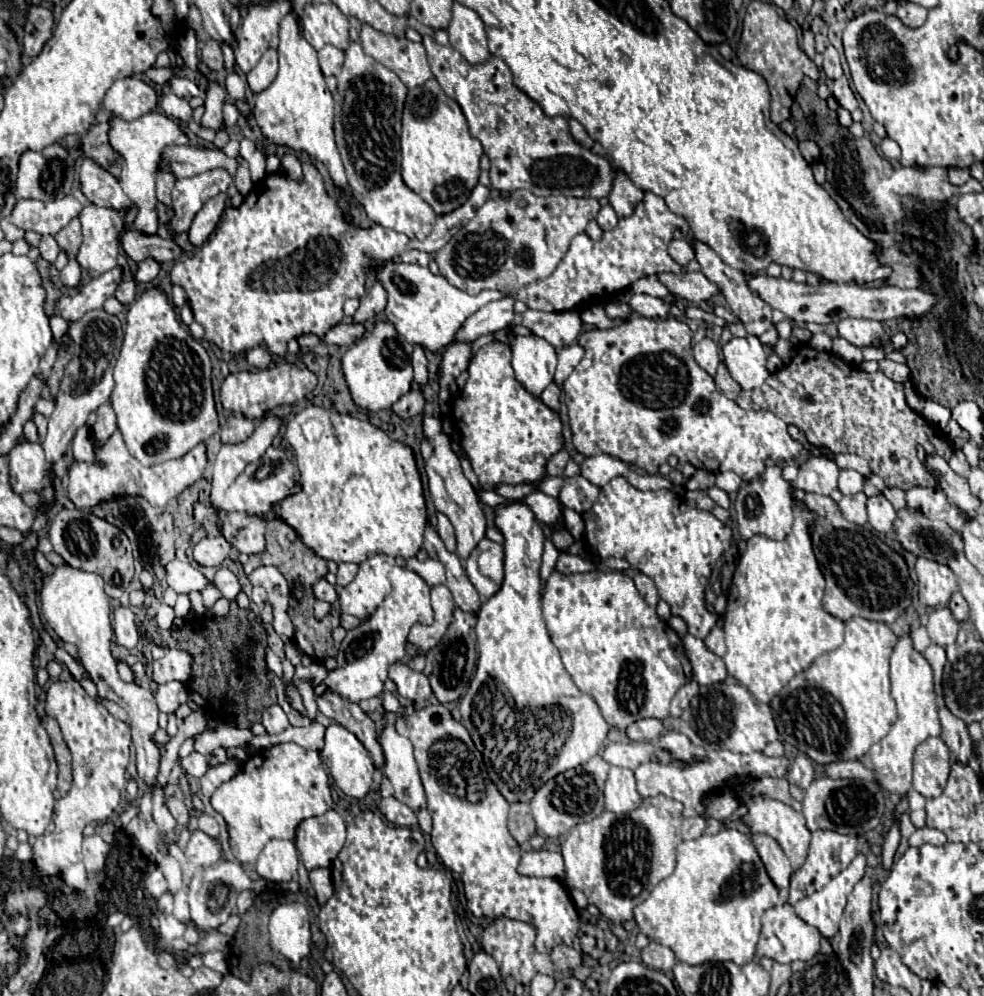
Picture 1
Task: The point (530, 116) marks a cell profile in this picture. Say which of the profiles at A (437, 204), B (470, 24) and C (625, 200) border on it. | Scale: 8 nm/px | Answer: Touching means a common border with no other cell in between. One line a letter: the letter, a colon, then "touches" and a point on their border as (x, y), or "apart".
A: touches (462, 113)
B: touches (466, 59)
C: touches (613, 181)

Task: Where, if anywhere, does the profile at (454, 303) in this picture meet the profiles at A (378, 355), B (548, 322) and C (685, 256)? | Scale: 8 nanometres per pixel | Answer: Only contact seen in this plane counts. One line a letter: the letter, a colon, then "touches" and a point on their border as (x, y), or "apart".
A: touches (399, 333)
B: apart
C: apart

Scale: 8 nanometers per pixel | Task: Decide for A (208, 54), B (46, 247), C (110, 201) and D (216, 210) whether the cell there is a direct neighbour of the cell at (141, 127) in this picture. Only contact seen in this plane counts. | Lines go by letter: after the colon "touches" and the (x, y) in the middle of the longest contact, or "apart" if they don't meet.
A: apart
B: apart
C: touches (125, 193)
D: apart

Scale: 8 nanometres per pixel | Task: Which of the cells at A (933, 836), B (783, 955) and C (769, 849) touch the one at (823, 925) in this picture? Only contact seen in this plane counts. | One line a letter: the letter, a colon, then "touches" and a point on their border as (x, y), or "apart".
A: apart
B: touches (806, 922)
C: apart

